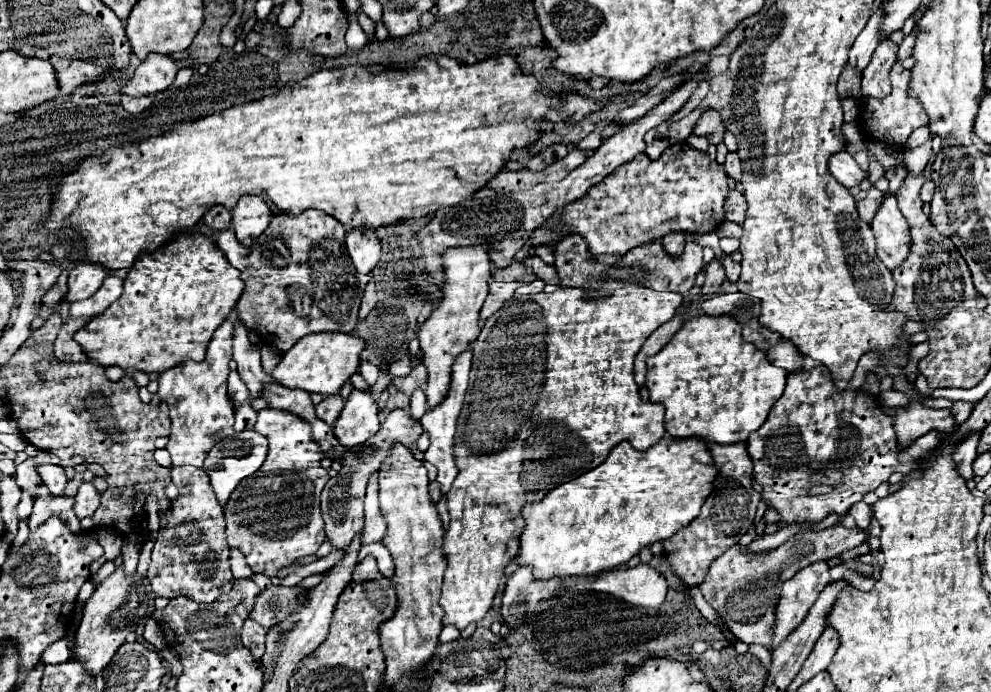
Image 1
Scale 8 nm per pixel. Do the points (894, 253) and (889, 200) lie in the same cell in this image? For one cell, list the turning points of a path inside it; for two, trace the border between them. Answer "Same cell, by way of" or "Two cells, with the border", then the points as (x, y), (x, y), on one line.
Same cell, by way of (898, 227)

